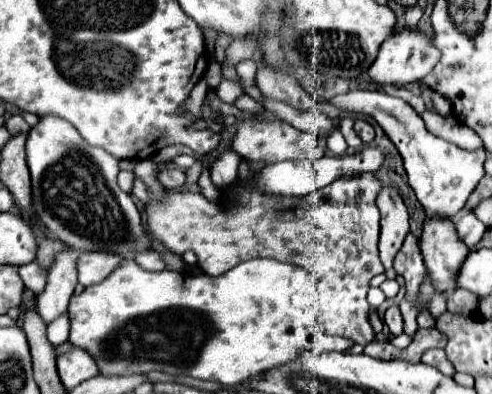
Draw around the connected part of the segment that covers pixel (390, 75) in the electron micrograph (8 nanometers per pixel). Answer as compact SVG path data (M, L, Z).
M404 29L398 35L392 35L390 39L386 39L380 47L380 53L376 57L376 61L372 63L372 67L366 71L366 75L380 83L380 85L406 85L406 83L416 83L418 79L422 79L438 61L440 53L430 47L430 41L420 33L420 31L412 31L412 29Z

